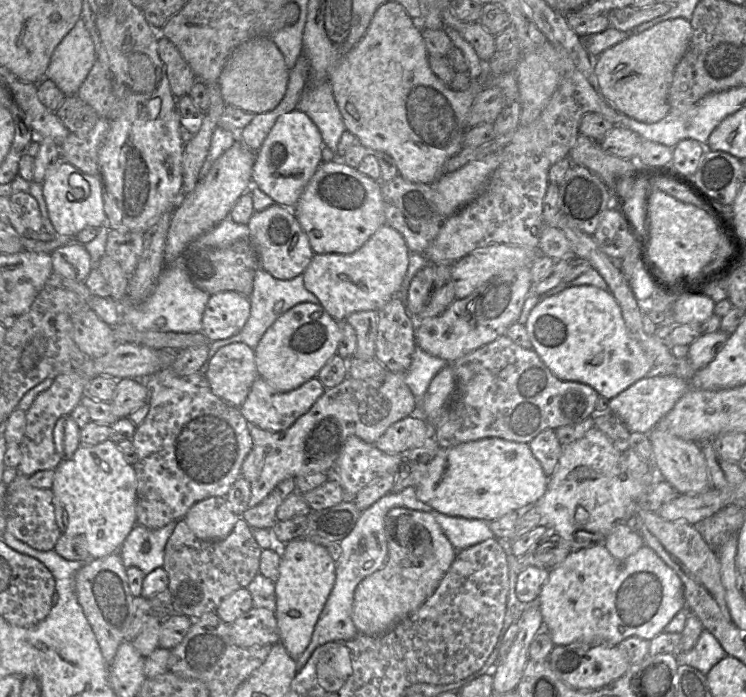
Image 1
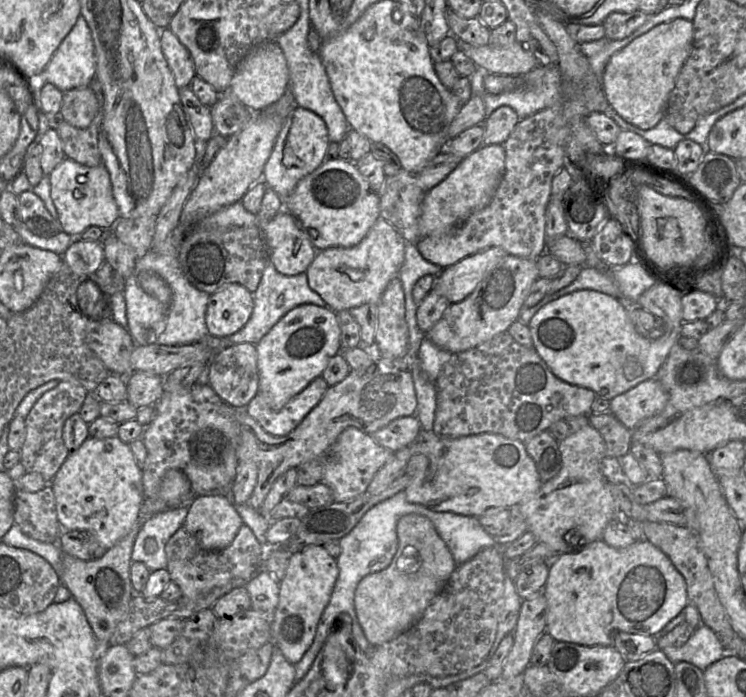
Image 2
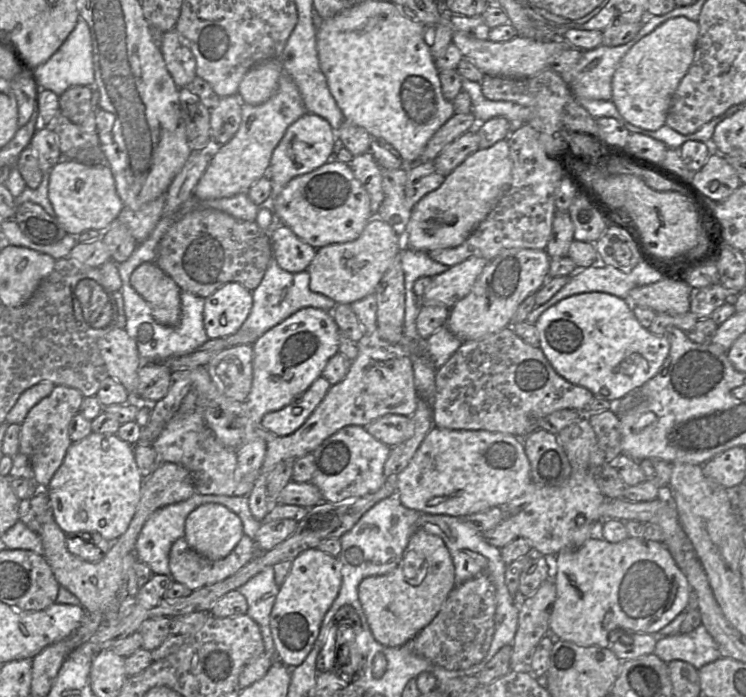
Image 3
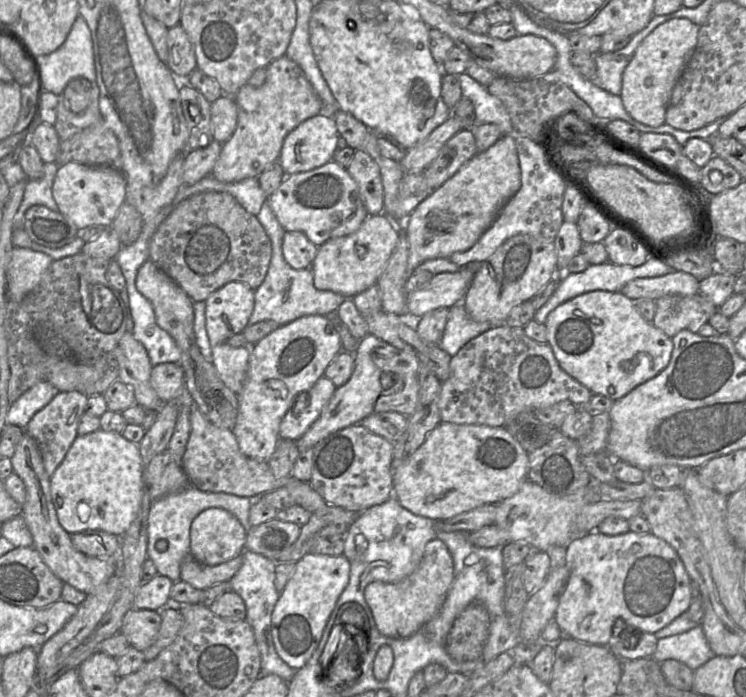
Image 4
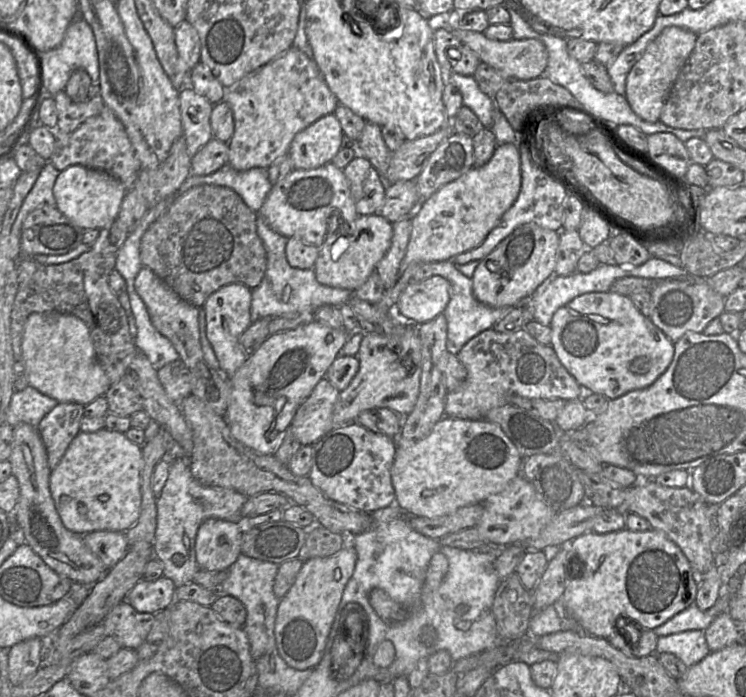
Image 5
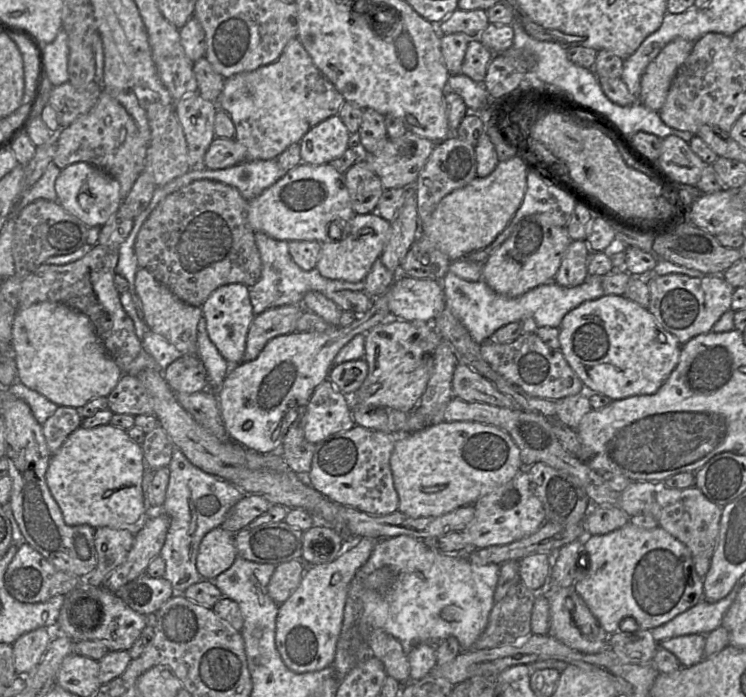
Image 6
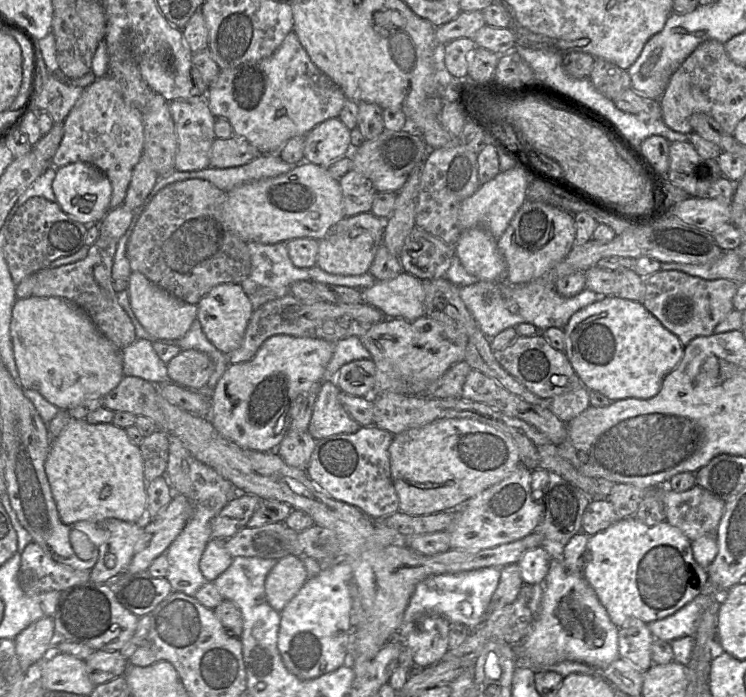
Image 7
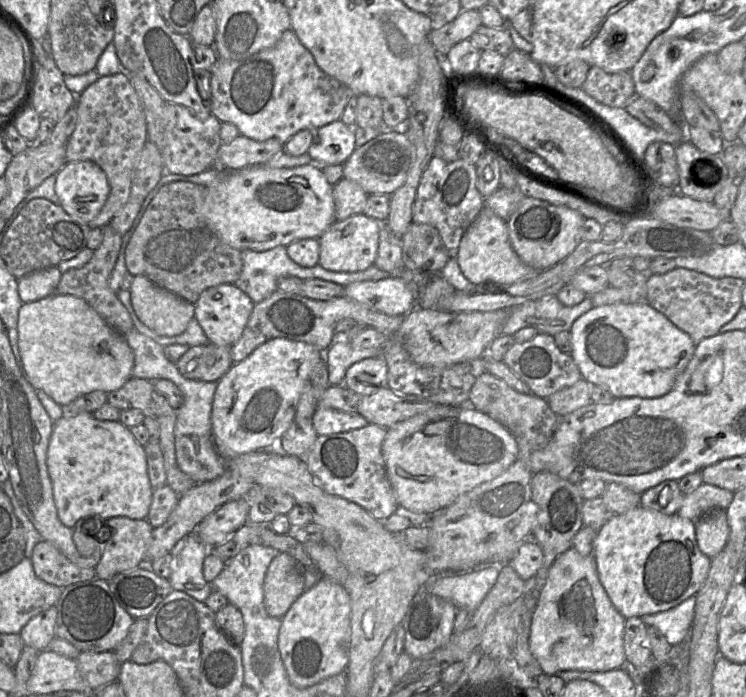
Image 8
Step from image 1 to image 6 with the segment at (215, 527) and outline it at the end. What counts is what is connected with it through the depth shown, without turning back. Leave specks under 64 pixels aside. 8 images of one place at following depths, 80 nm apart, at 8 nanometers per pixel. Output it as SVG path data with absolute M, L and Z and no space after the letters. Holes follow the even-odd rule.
M217 527L203 537L196 560L197 570L203 580L213 581L238 558L235 534Z

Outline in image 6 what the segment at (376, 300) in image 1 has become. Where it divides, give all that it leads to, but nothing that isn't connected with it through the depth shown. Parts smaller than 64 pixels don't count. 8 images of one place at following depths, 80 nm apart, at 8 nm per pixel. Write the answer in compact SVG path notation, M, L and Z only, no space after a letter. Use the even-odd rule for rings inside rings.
M375 212L368 214L355 214L347 225L344 225L344 229L342 224L342 231L340 234L336 234L335 241L321 243L319 259L315 269L318 270L321 276L327 279L351 283L363 281L370 271L373 263L380 257L383 251L389 236L389 228L390 222L384 220Z

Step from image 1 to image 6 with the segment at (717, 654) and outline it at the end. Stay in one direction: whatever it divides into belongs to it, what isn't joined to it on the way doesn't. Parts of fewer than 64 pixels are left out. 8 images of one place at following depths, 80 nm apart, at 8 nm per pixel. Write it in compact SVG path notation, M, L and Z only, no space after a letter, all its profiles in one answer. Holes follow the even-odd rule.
M702 634L682 635L663 640L659 646L673 653L682 667L690 667L704 658L705 638Z

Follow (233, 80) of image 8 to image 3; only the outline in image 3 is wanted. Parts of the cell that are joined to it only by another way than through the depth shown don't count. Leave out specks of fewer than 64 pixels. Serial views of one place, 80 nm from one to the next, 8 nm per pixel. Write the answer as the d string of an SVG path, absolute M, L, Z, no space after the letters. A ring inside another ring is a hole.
M284 73L274 95L260 105L241 103L241 123L235 135L226 143L215 146L211 160L197 183L193 196L221 199L247 192L260 178L268 175L272 153L289 125L307 113L295 82Z

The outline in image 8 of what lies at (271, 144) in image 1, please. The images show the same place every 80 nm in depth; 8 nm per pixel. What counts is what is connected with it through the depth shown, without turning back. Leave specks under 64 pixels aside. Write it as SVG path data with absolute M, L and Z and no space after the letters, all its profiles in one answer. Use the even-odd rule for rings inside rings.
M341 120L331 122L315 130L315 139L308 149L308 155L313 163L319 166L344 164L356 149L353 128L345 125Z

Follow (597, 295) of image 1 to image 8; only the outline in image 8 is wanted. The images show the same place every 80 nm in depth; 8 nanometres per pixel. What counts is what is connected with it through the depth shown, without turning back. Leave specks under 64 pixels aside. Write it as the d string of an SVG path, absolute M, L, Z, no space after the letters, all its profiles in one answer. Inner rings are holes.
M647 302L634 304L616 303L593 307L581 315L570 329L571 356L582 378L591 385L606 388L614 398L658 398L673 388L677 377L691 361L696 344L692 338L675 326L665 315Z

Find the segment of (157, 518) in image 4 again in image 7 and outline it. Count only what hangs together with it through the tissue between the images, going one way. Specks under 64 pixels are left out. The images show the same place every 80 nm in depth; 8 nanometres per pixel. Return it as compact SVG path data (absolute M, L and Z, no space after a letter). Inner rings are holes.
M170 437L169 461L165 475L174 494L182 494L192 504L192 515L182 532L166 551L169 569L166 578L173 591L194 597L207 582L200 570L200 559L212 539L212 523L220 511L240 492L214 469L195 459L177 437Z

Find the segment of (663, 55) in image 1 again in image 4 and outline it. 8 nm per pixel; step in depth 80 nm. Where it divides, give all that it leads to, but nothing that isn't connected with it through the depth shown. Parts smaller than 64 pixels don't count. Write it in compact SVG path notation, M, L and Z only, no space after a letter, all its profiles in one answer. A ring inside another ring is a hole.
M672 18L658 25L638 46L623 72L620 93L624 108L633 119L651 127L665 123L672 90L692 58L699 28L687 18Z

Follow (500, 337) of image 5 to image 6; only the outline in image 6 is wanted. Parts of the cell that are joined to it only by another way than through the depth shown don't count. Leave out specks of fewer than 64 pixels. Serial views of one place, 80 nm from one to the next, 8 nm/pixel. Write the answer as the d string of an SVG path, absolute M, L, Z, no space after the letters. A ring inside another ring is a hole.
M522 333L515 341L507 344L488 339L480 344L480 351L483 359L494 371L521 387L530 396L557 401L585 393L583 383L560 349L550 348L535 333Z

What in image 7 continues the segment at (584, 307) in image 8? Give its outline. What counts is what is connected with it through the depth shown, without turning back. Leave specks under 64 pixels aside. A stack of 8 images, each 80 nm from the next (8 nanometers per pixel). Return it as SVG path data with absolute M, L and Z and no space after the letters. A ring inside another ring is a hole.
M478 281L472 285L459 287L459 295L480 330L489 339L521 323L532 324L539 332L552 327L564 329L574 313L600 298L587 288L574 297L566 298L561 296L555 287L546 286L544 283L512 285L490 281Z

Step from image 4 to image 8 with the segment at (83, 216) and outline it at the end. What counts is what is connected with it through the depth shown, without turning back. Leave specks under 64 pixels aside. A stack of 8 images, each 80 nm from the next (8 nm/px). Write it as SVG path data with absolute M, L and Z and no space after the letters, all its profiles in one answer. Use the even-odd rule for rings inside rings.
M93 161L66 163L56 174L55 192L60 206L83 224L93 221L110 194L106 173Z

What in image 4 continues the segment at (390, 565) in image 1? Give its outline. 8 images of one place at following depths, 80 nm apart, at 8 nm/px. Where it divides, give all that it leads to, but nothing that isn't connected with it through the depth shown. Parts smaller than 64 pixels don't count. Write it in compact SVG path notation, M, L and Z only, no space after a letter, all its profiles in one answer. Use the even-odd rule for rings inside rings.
M439 539L429 541L418 567L396 583L372 582L364 590L378 631L390 638L407 638L430 621L441 609L454 580L454 564L447 546Z

